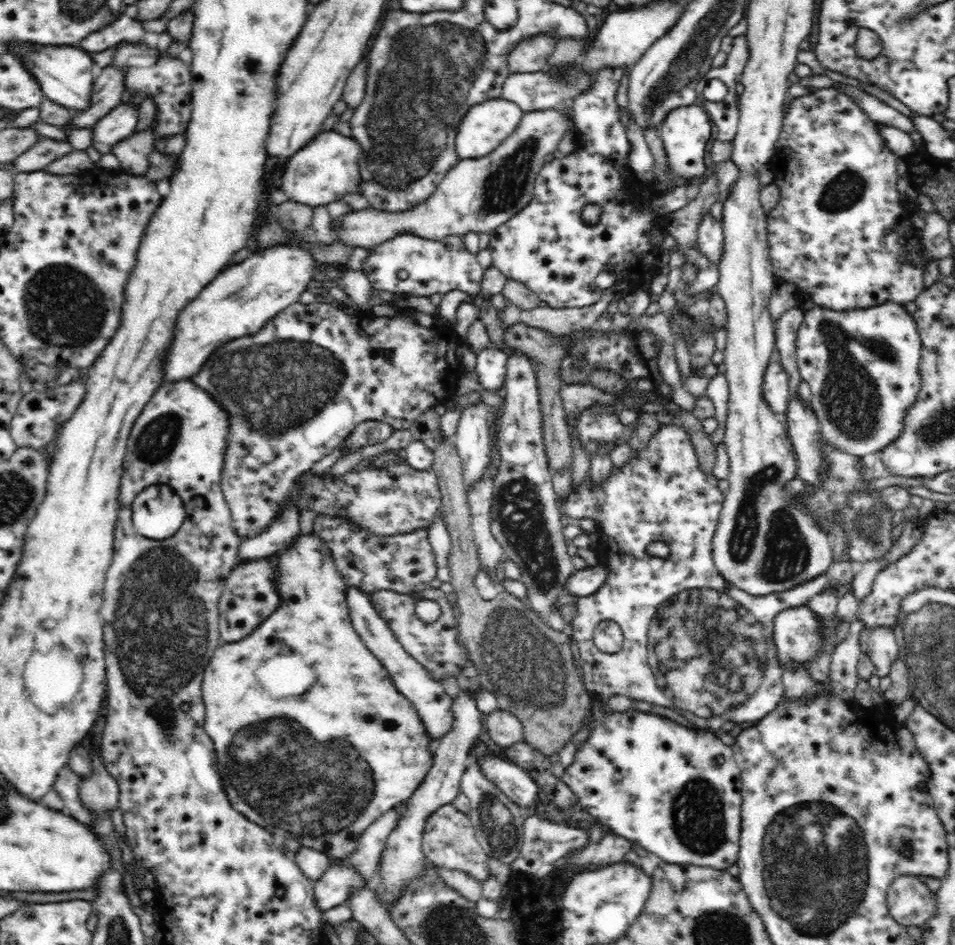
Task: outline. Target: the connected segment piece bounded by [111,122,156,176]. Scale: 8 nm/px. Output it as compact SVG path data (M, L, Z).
M153 122L149 129L134 133L132 136L116 142L112 146L114 155L120 162L120 170L132 175L144 175L148 170L149 154L155 149L155 132Z

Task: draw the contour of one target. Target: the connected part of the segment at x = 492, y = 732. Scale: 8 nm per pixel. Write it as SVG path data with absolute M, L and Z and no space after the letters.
M497 708L484 718L484 737L495 748L504 751L516 742L525 742L524 727L511 712Z

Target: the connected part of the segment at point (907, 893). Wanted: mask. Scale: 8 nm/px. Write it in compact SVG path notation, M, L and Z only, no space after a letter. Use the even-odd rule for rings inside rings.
M902 875L888 887L887 905L896 922L921 927L935 913L935 893L916 876Z

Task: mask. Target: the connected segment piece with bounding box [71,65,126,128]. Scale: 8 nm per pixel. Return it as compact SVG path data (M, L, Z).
M108 65L96 77L92 90L90 106L75 111L71 116L74 128L93 128L93 126L122 103L125 80L119 66Z

